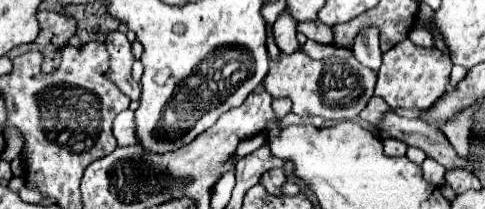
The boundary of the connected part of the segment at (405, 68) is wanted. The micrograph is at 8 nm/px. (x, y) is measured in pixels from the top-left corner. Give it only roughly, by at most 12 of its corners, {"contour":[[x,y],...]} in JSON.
{"contour":[[404,39],[382,55],[376,95],[428,111],[450,89],[448,53]]}

